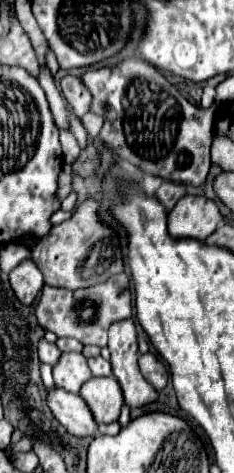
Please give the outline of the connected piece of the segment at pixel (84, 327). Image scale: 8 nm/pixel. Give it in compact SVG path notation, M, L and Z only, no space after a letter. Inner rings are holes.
M118 274L98 286L80 288L80 290L44 286L40 300L36 304L36 316L44 330L52 330L60 338L70 336L70 338L80 340L84 346L96 344L102 348L108 342L110 324L132 316L130 278L128 274Z

